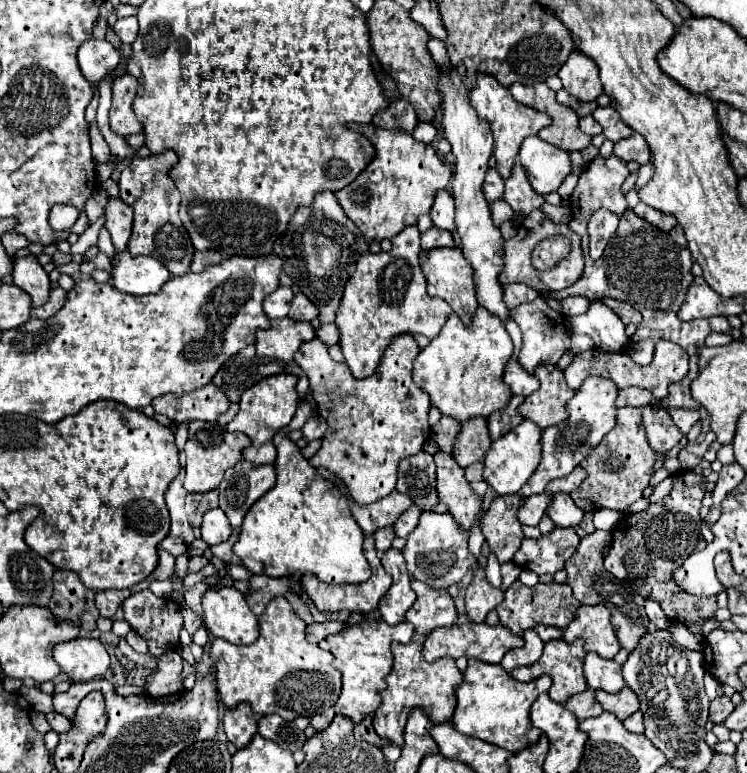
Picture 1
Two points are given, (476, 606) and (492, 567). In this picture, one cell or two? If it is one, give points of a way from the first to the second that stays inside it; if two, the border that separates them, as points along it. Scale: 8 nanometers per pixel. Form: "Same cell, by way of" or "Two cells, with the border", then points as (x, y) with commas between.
Two cells, with the border (484, 568), (484, 573), (486, 579), (489, 581), (489, 584), (491, 584), (491, 586), (494, 586), (495, 588), (501, 589)

